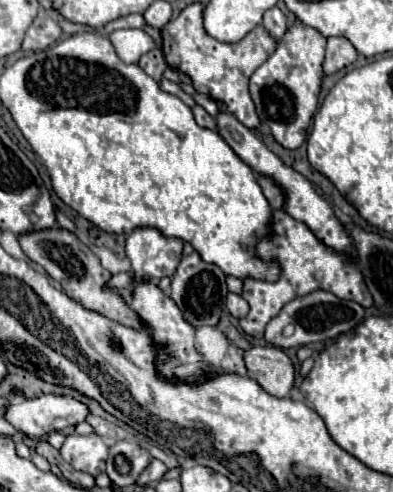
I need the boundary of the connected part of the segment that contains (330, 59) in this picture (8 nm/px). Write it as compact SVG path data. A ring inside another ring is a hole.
M342 36L328 38L326 60L324 60L324 74L334 74L336 70L342 70L348 64L356 62L356 58L358 58L358 52L350 44L348 38L342 38Z

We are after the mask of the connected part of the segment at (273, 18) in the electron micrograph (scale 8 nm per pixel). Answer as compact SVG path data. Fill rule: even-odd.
M270 8L266 14L264 14L264 20L262 20L264 28L276 38L280 40L288 28L286 24L286 16L280 12L280 8Z

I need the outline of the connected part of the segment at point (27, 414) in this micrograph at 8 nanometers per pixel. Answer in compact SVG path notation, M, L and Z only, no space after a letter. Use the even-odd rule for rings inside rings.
M40 396L22 398L8 406L6 420L30 438L44 438L50 432L82 422L88 408L70 396Z

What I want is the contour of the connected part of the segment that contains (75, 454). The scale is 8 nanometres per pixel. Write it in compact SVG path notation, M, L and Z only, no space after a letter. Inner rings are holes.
M70 434L66 436L60 454L68 464L74 466L74 470L82 470L92 476L98 476L100 472L104 472L108 446L102 442L98 434L86 434L86 436Z

